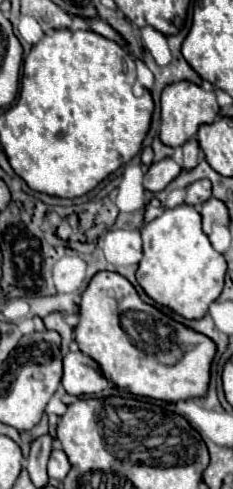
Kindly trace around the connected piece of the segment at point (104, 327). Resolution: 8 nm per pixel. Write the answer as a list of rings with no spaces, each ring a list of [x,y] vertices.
[[[98,272],[80,298],[80,322],[74,328],[80,350],[98,362],[102,374],[136,396],[180,402],[204,398],[216,344],[208,336],[176,322],[156,306],[142,302],[136,288],[116,272]]]

